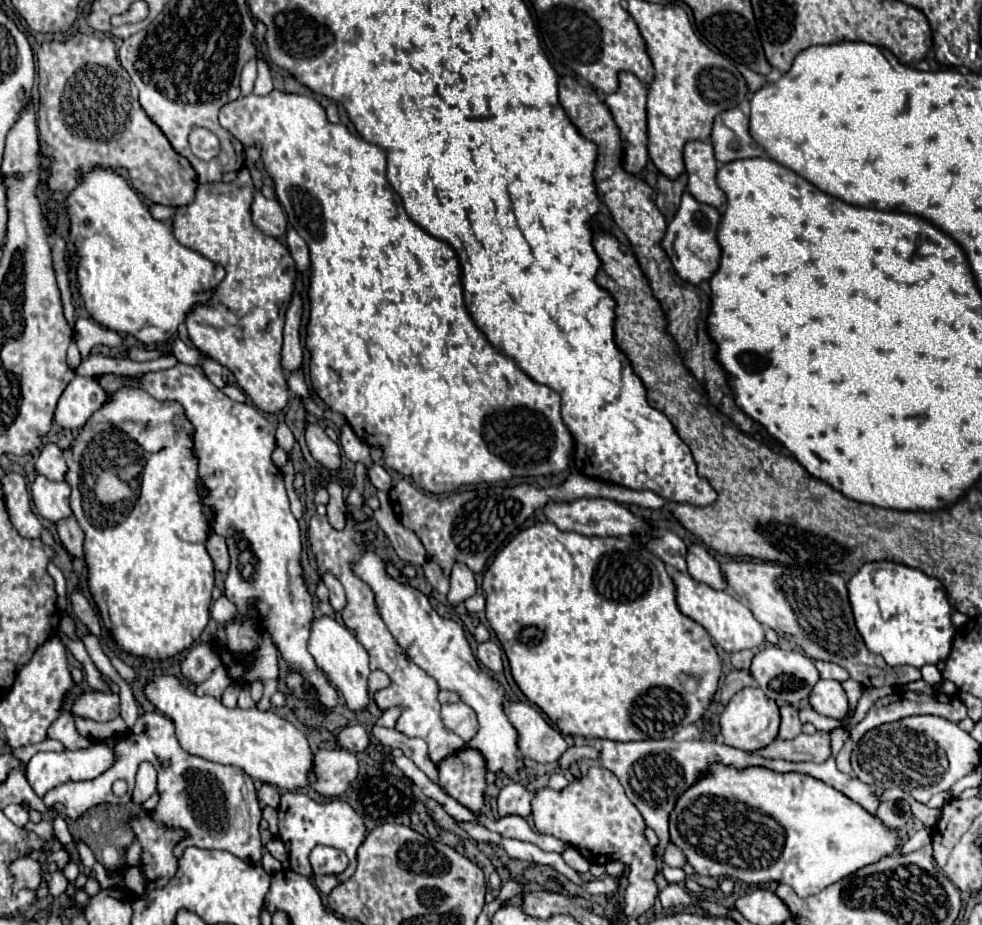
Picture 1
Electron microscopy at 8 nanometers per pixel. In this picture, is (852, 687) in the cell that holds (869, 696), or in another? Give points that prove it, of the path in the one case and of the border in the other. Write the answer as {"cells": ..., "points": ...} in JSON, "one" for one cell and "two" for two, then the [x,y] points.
{"cells":"two","points":[[854,713],[857,708],[858,700],[860,699],[863,691],[865,690],[865,687]]}

